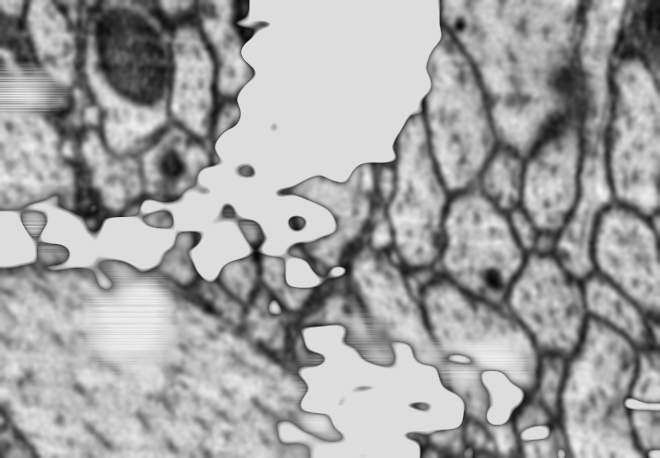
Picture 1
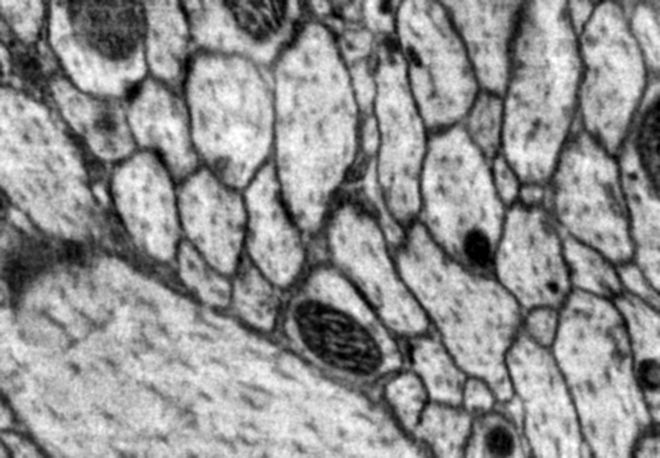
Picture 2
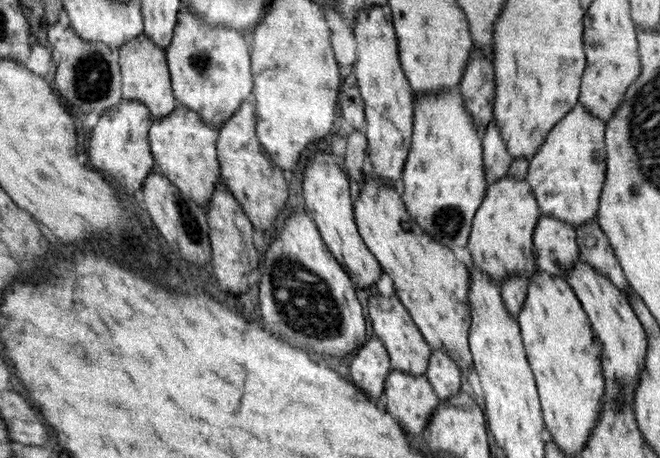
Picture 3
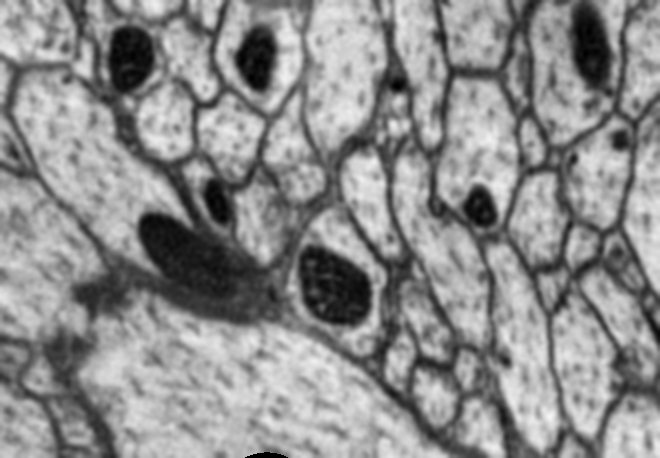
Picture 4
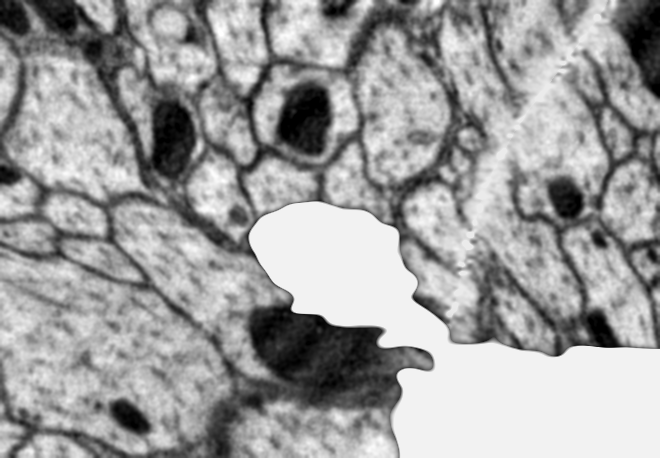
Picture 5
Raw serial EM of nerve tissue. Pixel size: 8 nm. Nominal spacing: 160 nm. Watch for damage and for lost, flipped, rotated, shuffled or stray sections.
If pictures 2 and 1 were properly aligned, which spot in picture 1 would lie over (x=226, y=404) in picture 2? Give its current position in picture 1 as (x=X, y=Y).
(x=239, y=423)

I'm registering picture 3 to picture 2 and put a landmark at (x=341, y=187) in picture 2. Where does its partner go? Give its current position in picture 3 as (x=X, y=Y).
(x=317, y=155)

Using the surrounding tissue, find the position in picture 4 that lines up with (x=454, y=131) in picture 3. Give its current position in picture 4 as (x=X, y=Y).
(x=486, y=130)

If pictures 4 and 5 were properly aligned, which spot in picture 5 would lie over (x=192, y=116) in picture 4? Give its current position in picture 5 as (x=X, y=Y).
(x=240, y=199)

